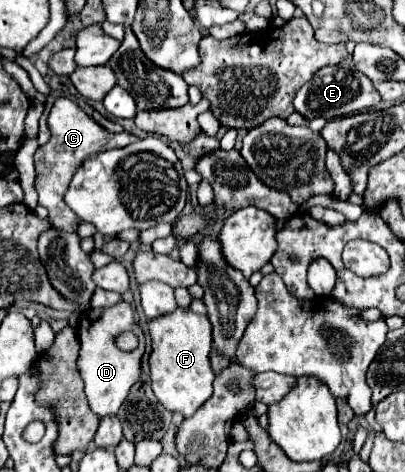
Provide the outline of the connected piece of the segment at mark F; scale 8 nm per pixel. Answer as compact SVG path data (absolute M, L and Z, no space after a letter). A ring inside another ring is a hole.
M178 308L172 314L150 322L152 354L150 354L150 380L154 396L170 412L192 416L210 396L214 372L210 366L212 350L212 326L206 316L194 314L192 310Z

